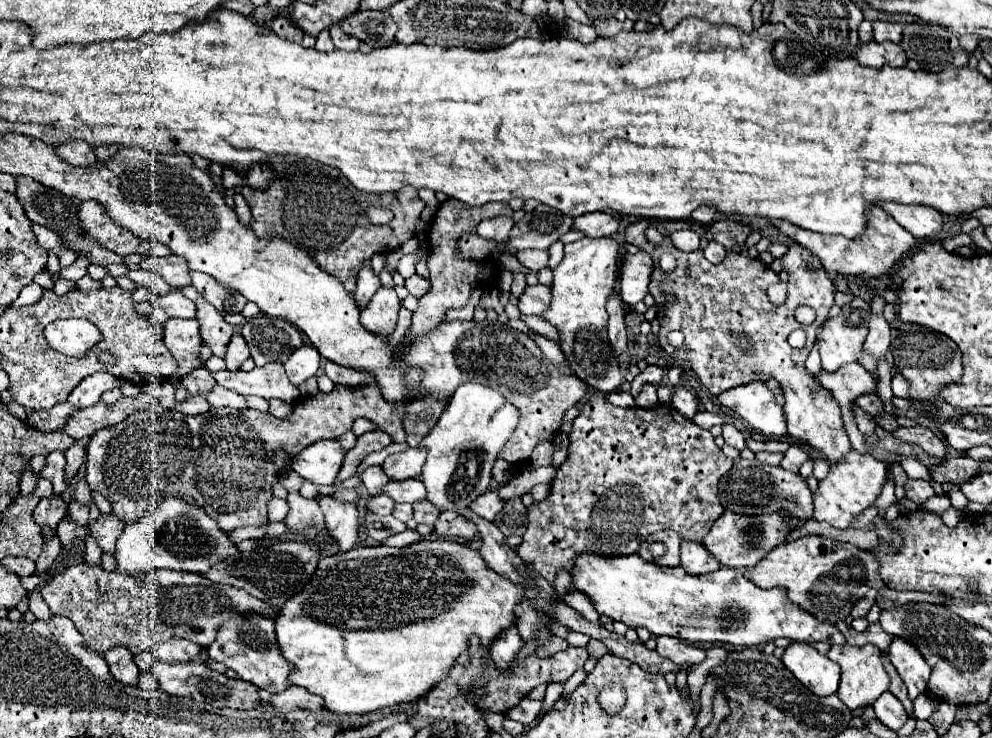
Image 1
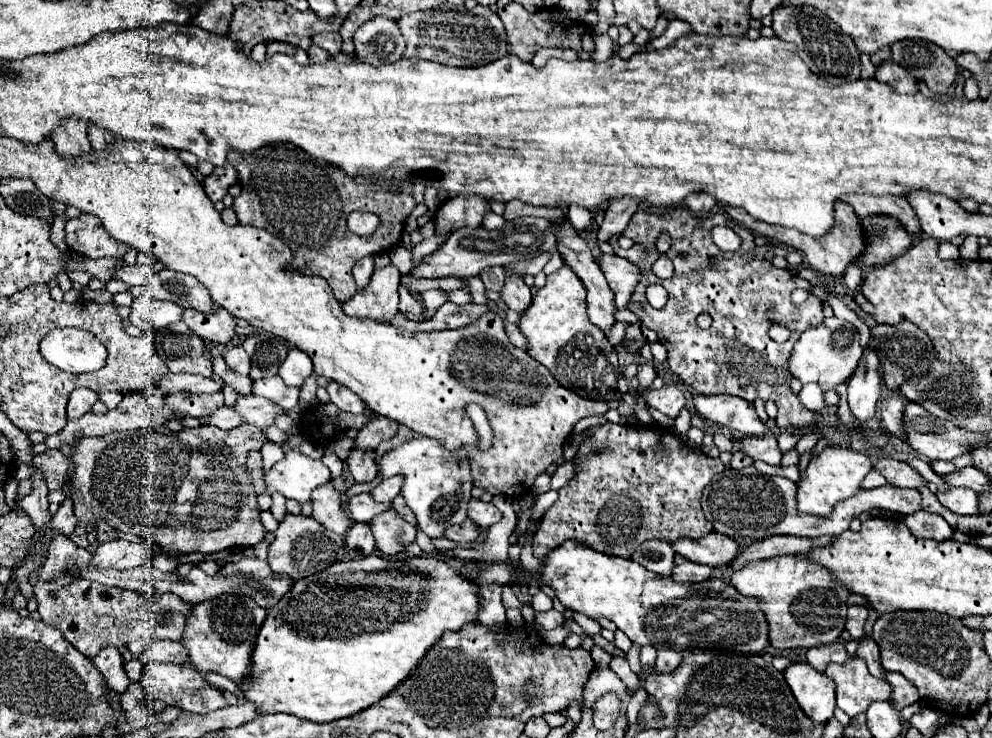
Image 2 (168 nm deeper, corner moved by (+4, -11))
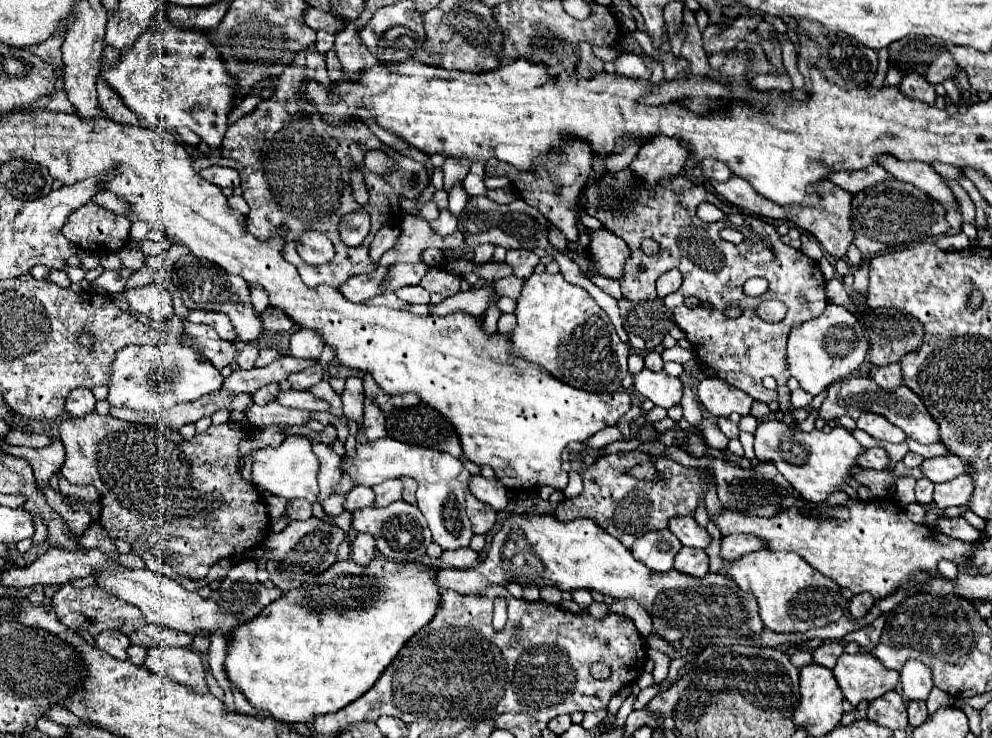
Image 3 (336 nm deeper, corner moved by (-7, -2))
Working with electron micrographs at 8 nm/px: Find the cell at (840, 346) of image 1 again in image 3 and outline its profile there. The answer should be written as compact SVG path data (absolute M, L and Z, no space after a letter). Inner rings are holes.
M826 305L820 317L814 317L790 331L788 339L788 371L798 379L800 387L810 393L822 393L832 381L850 377L868 355L868 339L856 317L842 305Z

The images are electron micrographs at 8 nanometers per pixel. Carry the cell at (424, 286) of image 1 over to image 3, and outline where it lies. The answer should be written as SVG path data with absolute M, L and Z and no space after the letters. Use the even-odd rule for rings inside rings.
M416 285L416 287L402 287L396 291L396 295L406 301L406 303L430 303L430 295L424 287Z

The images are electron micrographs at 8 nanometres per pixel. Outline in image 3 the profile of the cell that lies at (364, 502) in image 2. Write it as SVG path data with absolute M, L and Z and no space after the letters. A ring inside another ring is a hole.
M352 487L350 493L346 493L346 501L344 501L344 511L352 511L352 509L360 509L360 507L370 507L374 505L374 493L370 487Z

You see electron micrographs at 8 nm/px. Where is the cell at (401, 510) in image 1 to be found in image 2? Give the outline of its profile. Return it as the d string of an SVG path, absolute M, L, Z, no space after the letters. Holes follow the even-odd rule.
M387 510L385 514L377 514L371 522L371 530L377 542L377 548L383 552L381 556L391 556L403 552L403 546L415 540L413 524L405 522L395 510Z

